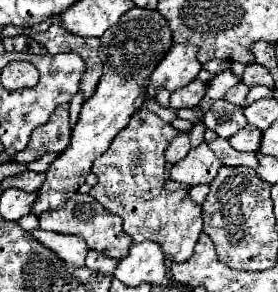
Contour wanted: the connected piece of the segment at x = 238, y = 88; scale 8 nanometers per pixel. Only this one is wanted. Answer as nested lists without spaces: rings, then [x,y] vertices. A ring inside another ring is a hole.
[[[240,82],[240,84],[236,84],[234,88],[230,88],[230,92],[226,92],[224,98],[226,98],[230,104],[242,106],[244,100],[246,100],[246,96],[248,96],[248,92],[250,92],[250,86],[244,84],[244,82]]]

